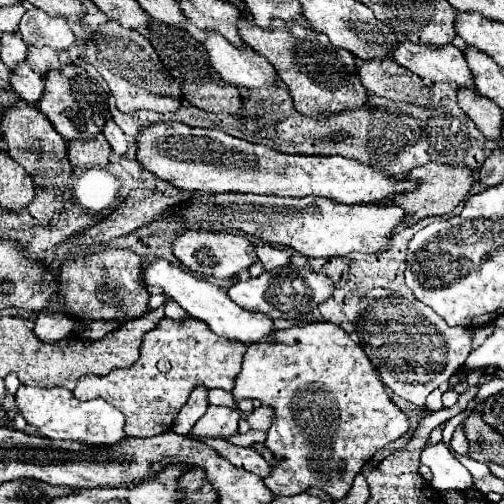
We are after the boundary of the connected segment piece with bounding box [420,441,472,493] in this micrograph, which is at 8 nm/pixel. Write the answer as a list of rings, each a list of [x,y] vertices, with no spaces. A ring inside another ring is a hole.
[[[440,441],[422,451],[420,463],[432,471],[432,487],[440,493],[448,489],[466,491],[472,487],[472,477],[468,469],[452,455],[452,451]]]

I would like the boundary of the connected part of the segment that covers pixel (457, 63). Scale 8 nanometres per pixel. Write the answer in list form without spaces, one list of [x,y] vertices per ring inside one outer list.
[[[404,41],[392,55],[396,63],[420,75],[426,83],[452,83],[456,87],[470,87],[474,83],[464,53],[454,45],[430,49]]]

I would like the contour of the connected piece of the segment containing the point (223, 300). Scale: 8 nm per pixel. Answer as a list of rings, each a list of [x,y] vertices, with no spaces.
[[[154,259],[150,263],[150,267],[144,269],[144,281],[146,281],[146,285],[156,285],[156,287],[164,289],[164,293],[168,297],[172,297],[184,311],[188,311],[190,317],[196,317],[196,319],[208,323],[208,327],[218,337],[236,339],[236,341],[242,341],[242,343],[250,345],[250,343],[258,343],[258,341],[262,341],[266,337],[272,339],[272,335],[276,331],[274,321],[270,317],[266,317],[264,313],[252,313],[252,311],[242,309],[240,305],[236,305],[226,295],[226,289],[222,289],[222,287],[218,287],[218,285],[214,285],[210,281],[198,279],[192,273],[186,273],[184,269],[178,269],[178,267],[170,265],[164,259]]]

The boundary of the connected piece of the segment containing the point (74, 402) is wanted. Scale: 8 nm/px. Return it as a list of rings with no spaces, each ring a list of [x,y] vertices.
[[[20,387],[16,393],[16,407],[20,409],[22,417],[28,425],[38,429],[44,437],[50,439],[76,439],[88,445],[106,445],[124,439],[124,419],[114,405],[106,403],[104,399],[92,401],[78,401],[72,391],[54,387],[54,389],[38,389],[38,387]]]

